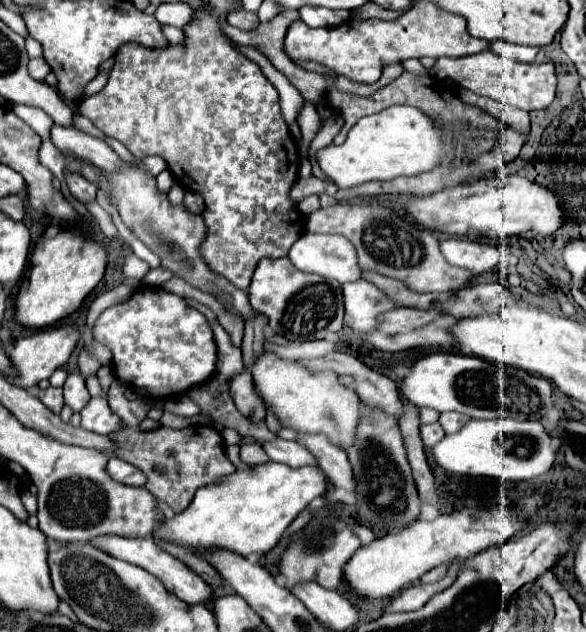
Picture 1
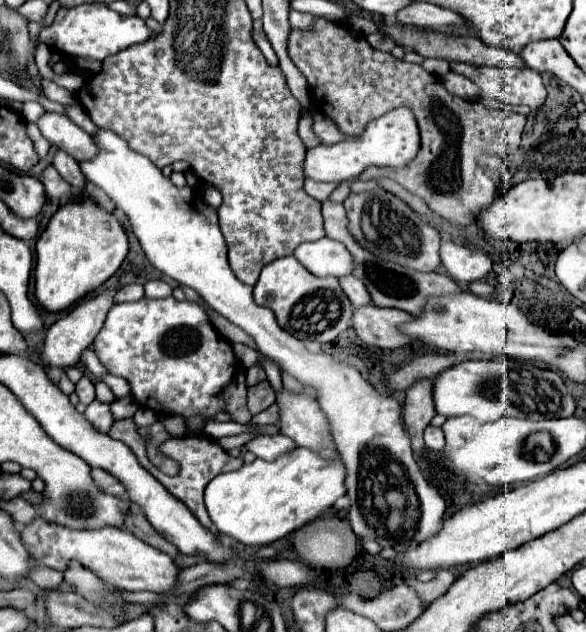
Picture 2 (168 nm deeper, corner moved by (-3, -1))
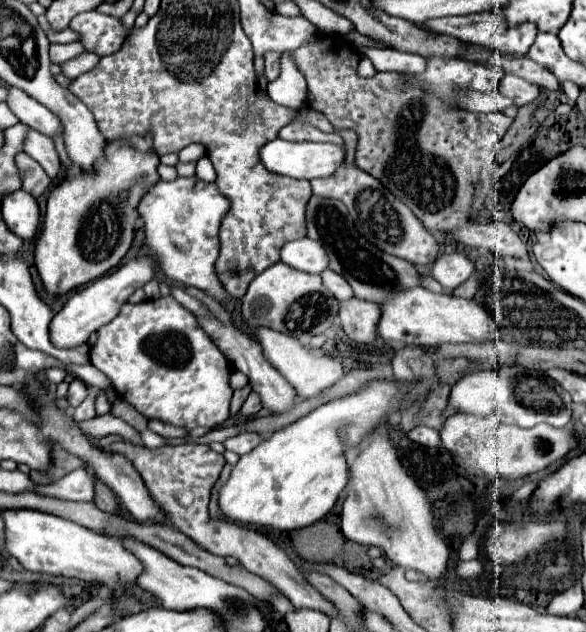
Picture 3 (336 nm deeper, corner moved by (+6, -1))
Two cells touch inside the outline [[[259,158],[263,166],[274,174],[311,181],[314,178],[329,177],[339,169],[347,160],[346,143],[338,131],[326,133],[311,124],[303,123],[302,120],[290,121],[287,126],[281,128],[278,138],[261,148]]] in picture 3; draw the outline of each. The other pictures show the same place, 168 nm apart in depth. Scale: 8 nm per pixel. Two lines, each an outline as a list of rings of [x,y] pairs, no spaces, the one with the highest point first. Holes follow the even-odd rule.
[[[302,120],[290,121],[287,126],[281,128],[279,138],[289,141],[307,140],[309,142],[334,143],[337,146],[346,147],[346,143],[338,134],[338,131],[326,133],[323,130],[314,128],[311,124],[303,123]]]
[[[275,138],[266,143],[259,154],[263,166],[274,174],[287,176],[290,179],[314,180],[314,178],[326,178],[334,174],[335,170],[347,160],[346,147],[337,146],[334,143],[309,142],[307,140],[289,141]]]

